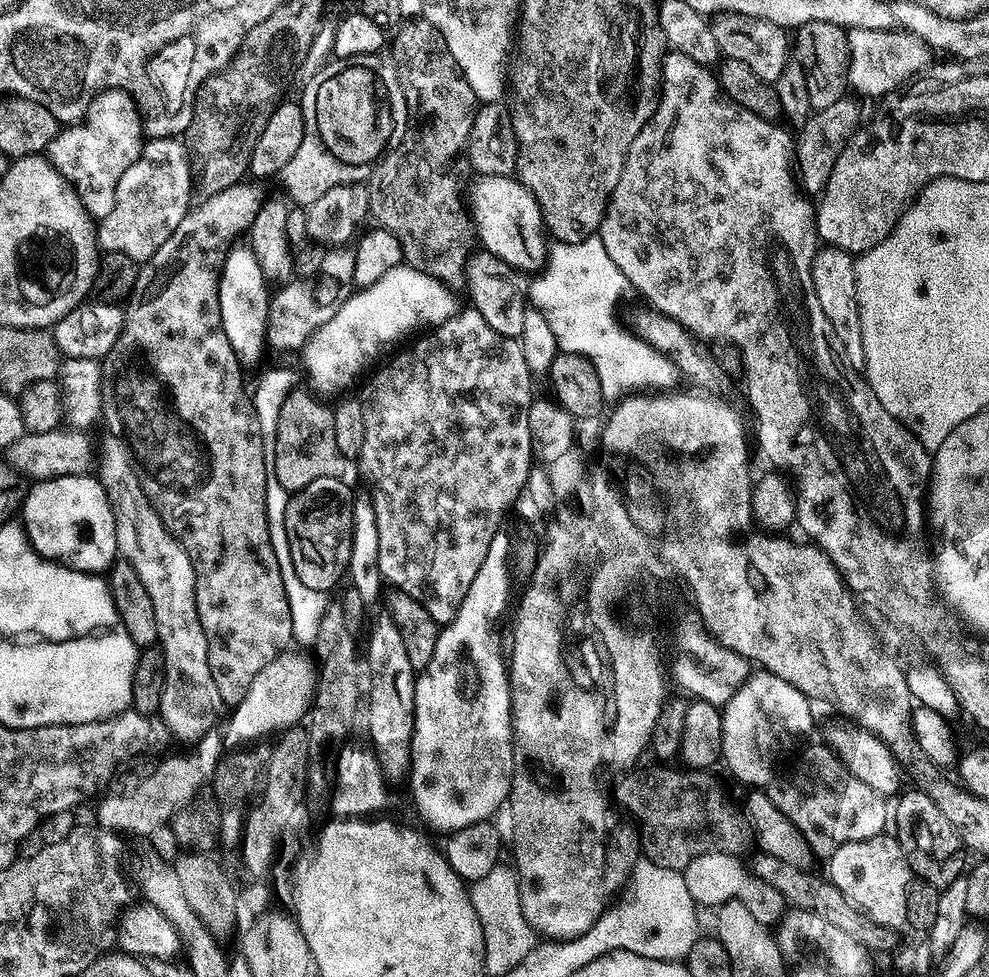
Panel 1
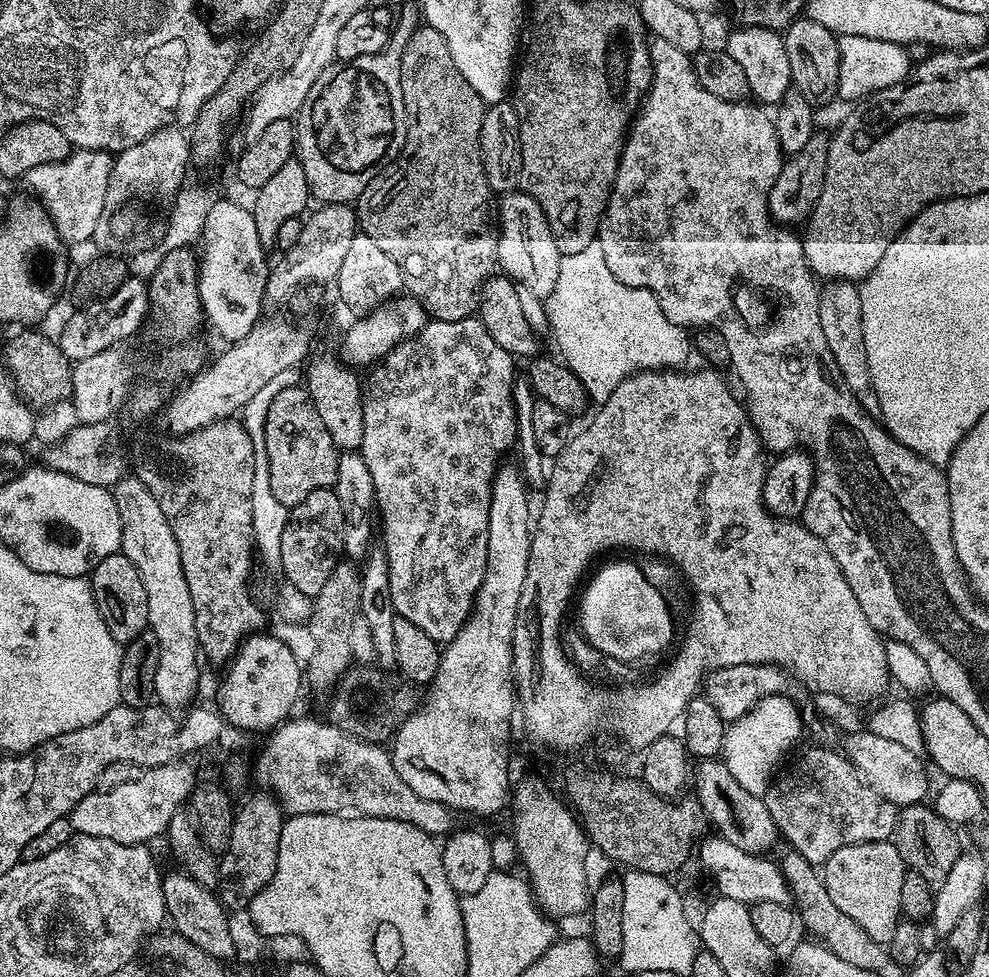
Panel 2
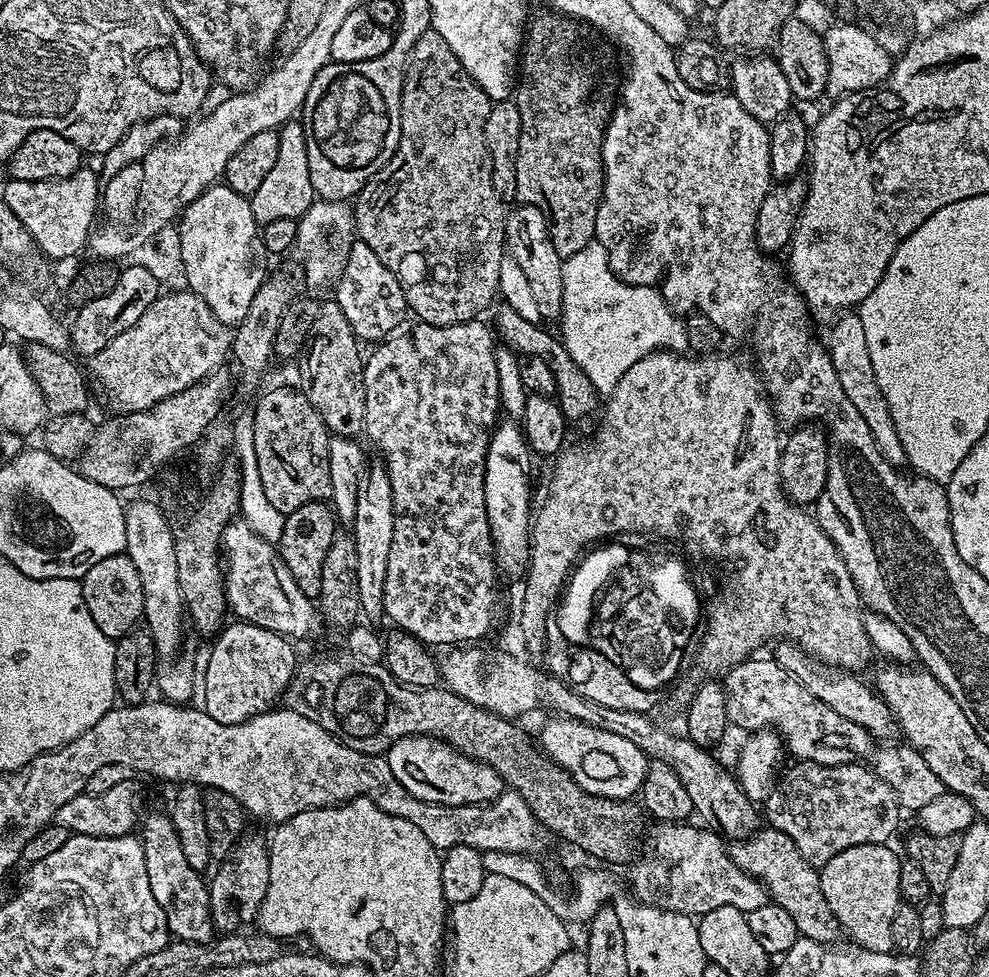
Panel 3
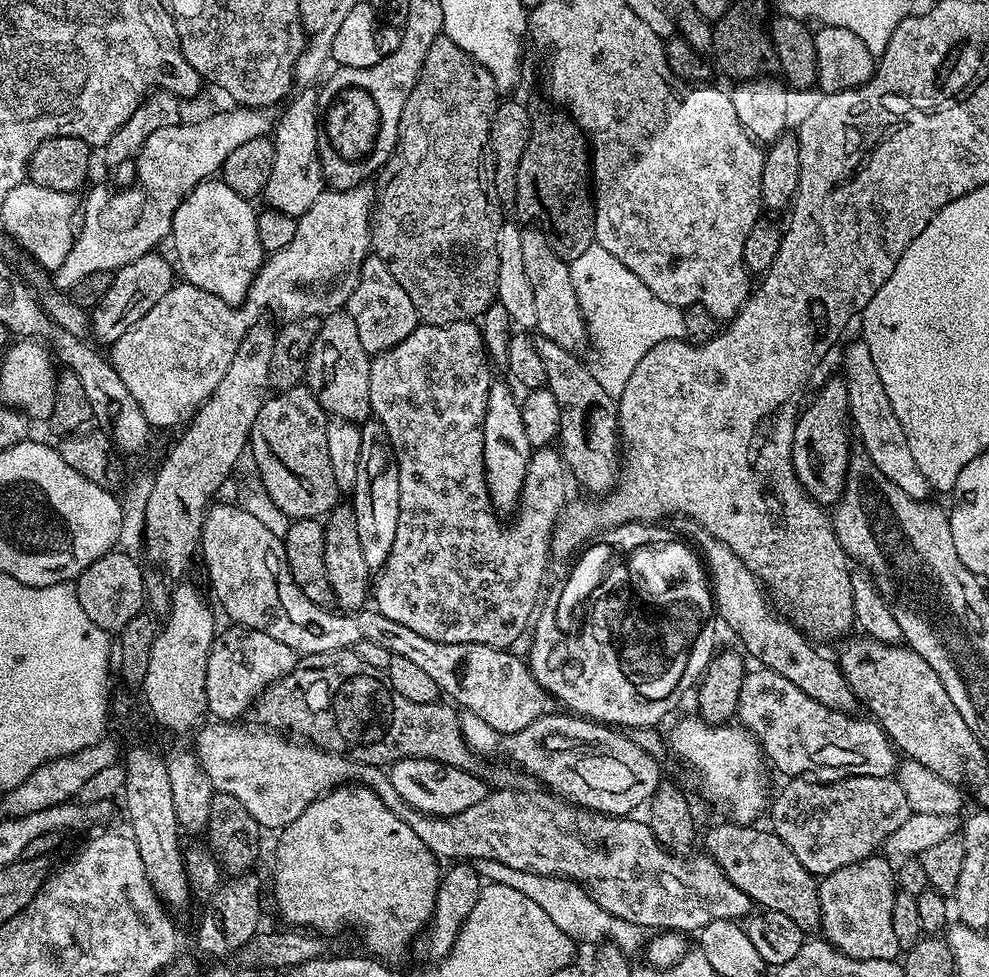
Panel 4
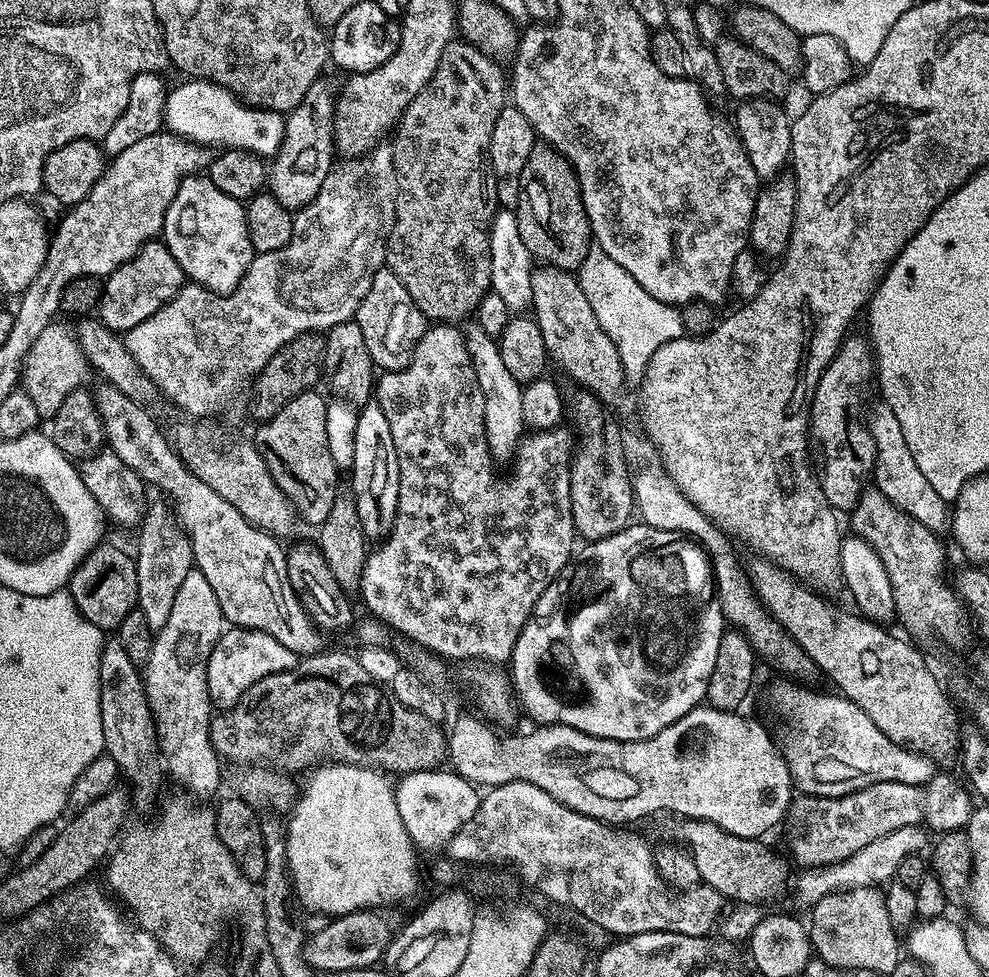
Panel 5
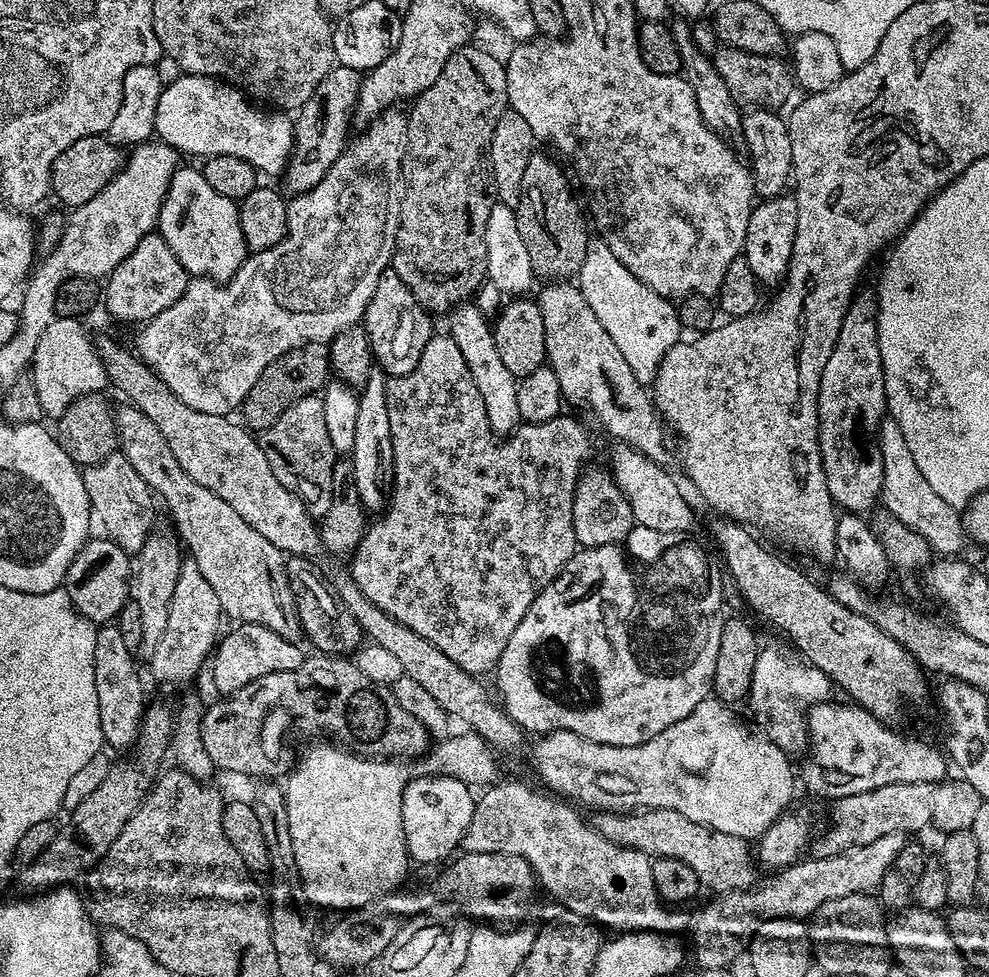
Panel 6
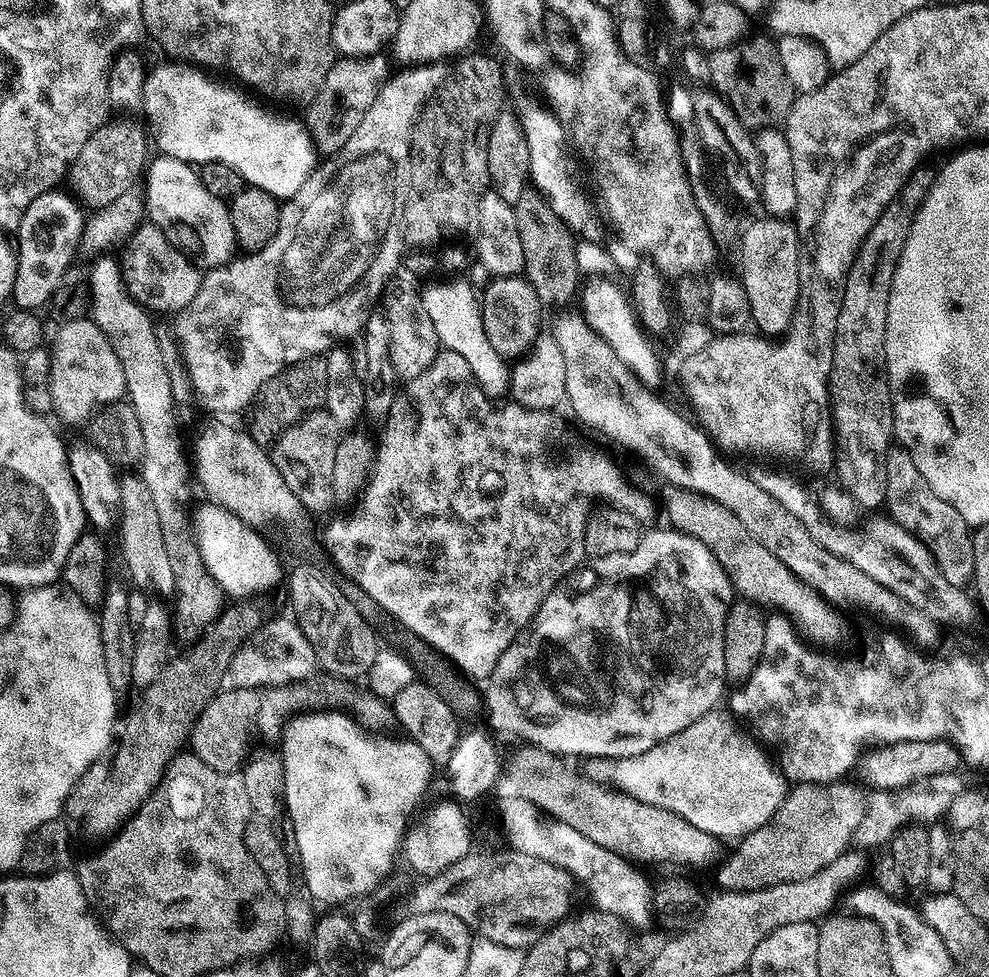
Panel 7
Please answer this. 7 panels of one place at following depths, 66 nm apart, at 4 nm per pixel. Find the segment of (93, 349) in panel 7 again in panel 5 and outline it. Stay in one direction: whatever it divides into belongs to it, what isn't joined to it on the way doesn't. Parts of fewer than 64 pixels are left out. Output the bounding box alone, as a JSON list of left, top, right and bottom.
[18,322,86,418]

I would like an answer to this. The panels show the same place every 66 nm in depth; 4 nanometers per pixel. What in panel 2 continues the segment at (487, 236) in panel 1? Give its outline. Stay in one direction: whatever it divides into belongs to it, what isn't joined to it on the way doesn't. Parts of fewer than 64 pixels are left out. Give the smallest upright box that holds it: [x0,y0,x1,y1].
[496,190,560,301]

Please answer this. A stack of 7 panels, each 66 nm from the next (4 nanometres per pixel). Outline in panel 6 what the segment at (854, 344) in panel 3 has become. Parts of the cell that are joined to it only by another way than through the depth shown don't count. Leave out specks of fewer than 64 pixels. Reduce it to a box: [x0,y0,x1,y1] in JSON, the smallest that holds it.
[878,418,966,557]

